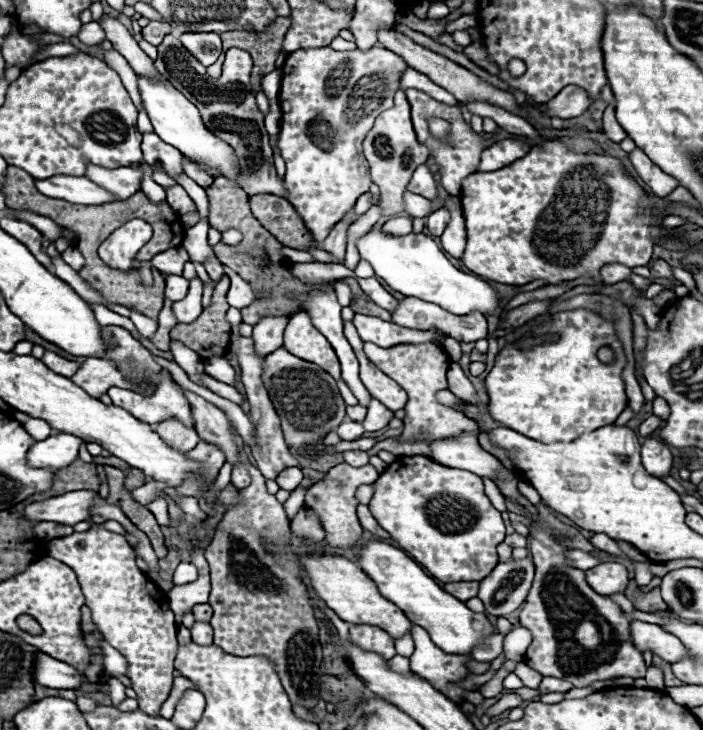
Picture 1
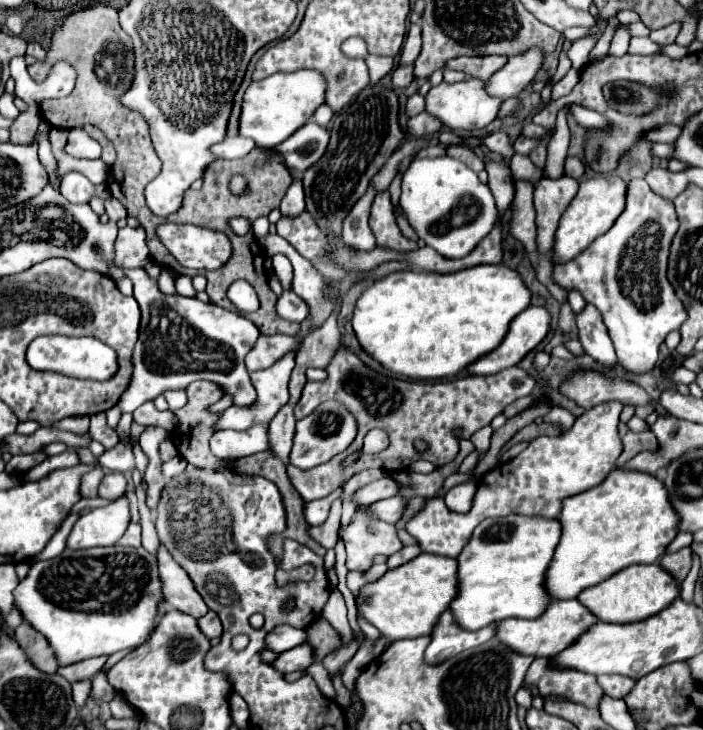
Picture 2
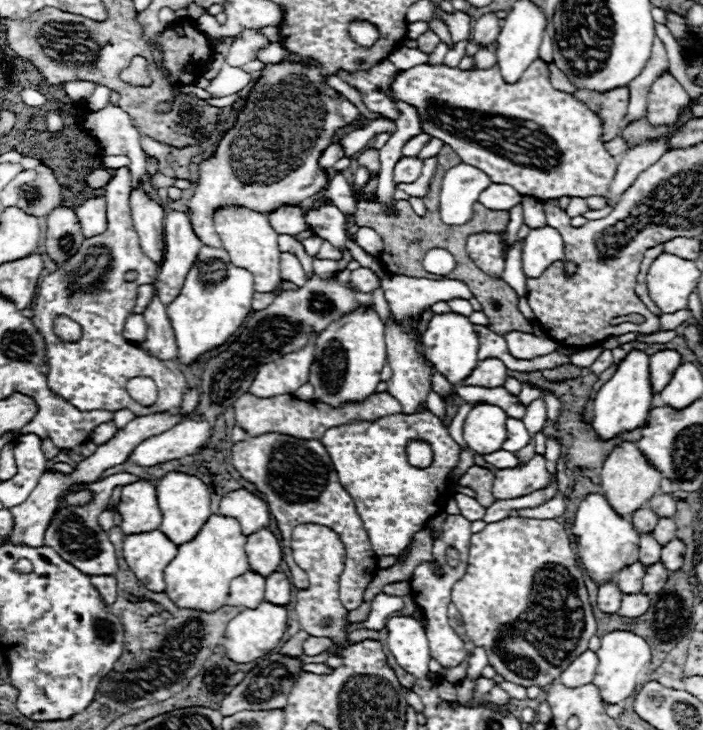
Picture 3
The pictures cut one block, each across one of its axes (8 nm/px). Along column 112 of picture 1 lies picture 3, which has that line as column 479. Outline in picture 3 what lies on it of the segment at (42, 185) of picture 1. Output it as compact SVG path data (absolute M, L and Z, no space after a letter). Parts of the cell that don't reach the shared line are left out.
M492 184L478 198L478 202L488 210L510 210L512 206L520 204L520 200L522 196L508 184Z

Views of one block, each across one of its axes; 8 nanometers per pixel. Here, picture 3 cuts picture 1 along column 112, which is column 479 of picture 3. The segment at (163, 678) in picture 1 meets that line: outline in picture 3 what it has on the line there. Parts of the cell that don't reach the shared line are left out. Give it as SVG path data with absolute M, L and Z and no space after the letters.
M504 518L502 522L488 524L482 532L472 534L466 574L452 586L450 598L462 616L462 624L464 624L468 640L474 642L474 646L482 646L488 652L488 664L496 670L496 674L500 674L500 676L504 676L504 680L514 682L524 688L528 688L528 686L546 688L562 674L562 670L566 670L566 666L570 666L570 662L574 658L578 658L578 654L588 650L588 640L596 634L596 620L592 614L592 606L588 602L586 586L582 586L582 582L584 582L584 574L576 562L574 550L570 548L570 538L564 530L564 524L560 524L556 520L536 520L536 518Z

